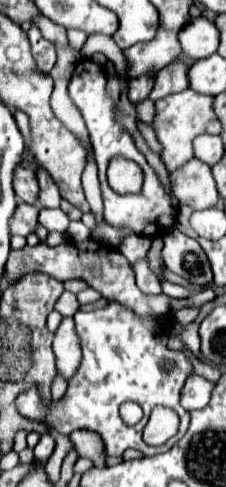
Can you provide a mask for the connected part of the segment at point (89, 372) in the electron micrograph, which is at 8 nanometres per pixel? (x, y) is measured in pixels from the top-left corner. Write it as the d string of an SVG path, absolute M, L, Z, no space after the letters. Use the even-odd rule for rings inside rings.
M108 303L102 309L78 311L74 315L74 321L76 331L82 339L84 357L78 365L78 371L70 377L66 393L58 401L52 399L50 403L44 403L38 387L30 387L28 391L22 391L22 395L18 395L18 411L28 419L46 423L52 433L66 433L68 429L96 431L106 443L106 455L120 457L126 449L138 449L142 451L142 455L156 455L168 451L178 439L184 437L190 423L188 411L180 405L180 389L186 377L192 373L192 365L182 351L170 351L158 341L158 335L162 333L160 317L142 319L120 303ZM158 355L164 355L164 359L174 365L160 365ZM124 401L134 401L144 411L144 417L134 427L124 425L118 415L118 409ZM158 405L176 411L180 417L180 429L172 439L166 441L166 447L150 447L142 441L142 429L150 417L150 411Z

